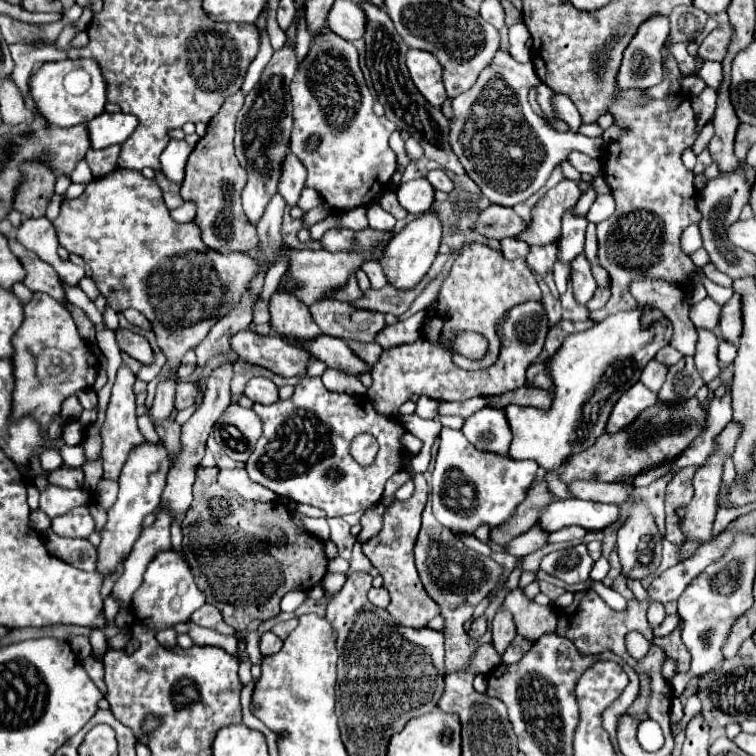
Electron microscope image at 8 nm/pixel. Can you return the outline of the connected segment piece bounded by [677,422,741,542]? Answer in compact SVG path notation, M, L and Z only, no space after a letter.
M729 422L725 426L725 430L719 434L717 438L717 452L697 470L695 478L693 478L693 486L695 486L695 496L691 500L689 506L685 508L679 508L677 514L681 516L681 528L683 528L683 534L687 536L687 540L701 540L701 542L709 542L711 540L711 530L713 530L713 520L715 520L715 514L717 514L717 494L719 494L719 488L721 488L721 472L723 472L723 460L725 456L733 454L733 446L737 442L737 436L739 436L741 428L733 422Z

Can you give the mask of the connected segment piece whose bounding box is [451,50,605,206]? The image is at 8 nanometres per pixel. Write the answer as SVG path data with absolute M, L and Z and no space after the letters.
M499 50L493 56L493 62L485 70L481 70L473 88L465 94L459 94L453 100L455 118L451 120L451 146L453 146L459 162L463 164L467 176L481 188L481 192L485 194L485 198L491 204L515 206L519 202L525 202L529 196L533 196L535 192L539 192L545 186L551 170L559 162L563 162L573 150L579 150L593 158L599 158L605 150L603 138L589 138L589 136L575 134L575 132L555 132L553 128L549 128L545 118L537 116L531 110L529 100L527 100L529 90L535 84L541 84L541 80L537 78L531 62L521 64L509 52Z

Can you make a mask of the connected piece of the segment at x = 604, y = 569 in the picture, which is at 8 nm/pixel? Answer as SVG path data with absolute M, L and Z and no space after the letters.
M599 558L591 570L591 580L603 580L609 572L609 562L607 558Z

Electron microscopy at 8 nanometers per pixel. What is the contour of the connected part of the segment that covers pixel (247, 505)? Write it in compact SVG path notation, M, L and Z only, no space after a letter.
M215 466L197 468L197 480L193 486L193 504L183 520L183 554L193 570L199 590L205 592L207 604L213 604L221 612L225 624L229 624L235 630L245 630L253 620L275 618L279 614L279 602L287 592L291 590L307 592L313 586L321 584L327 572L325 544L321 538L315 538L313 534L299 528L283 502L279 500L265 504L247 502L239 494L221 488L217 484L217 474L219 468Z

